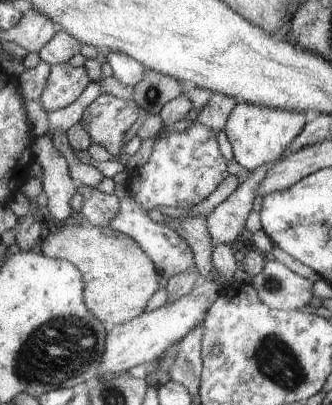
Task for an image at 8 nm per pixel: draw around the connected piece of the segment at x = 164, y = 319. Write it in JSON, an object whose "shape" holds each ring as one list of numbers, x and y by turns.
{"shape":[[202,281,187,295,175,303,163,307,118,326,108,327,104,356,100,365,99,379,105,374,127,374,135,365,158,361,158,359,173,345,187,337,187,333,206,319,209,309,217,301,224,289,215,281]]}

